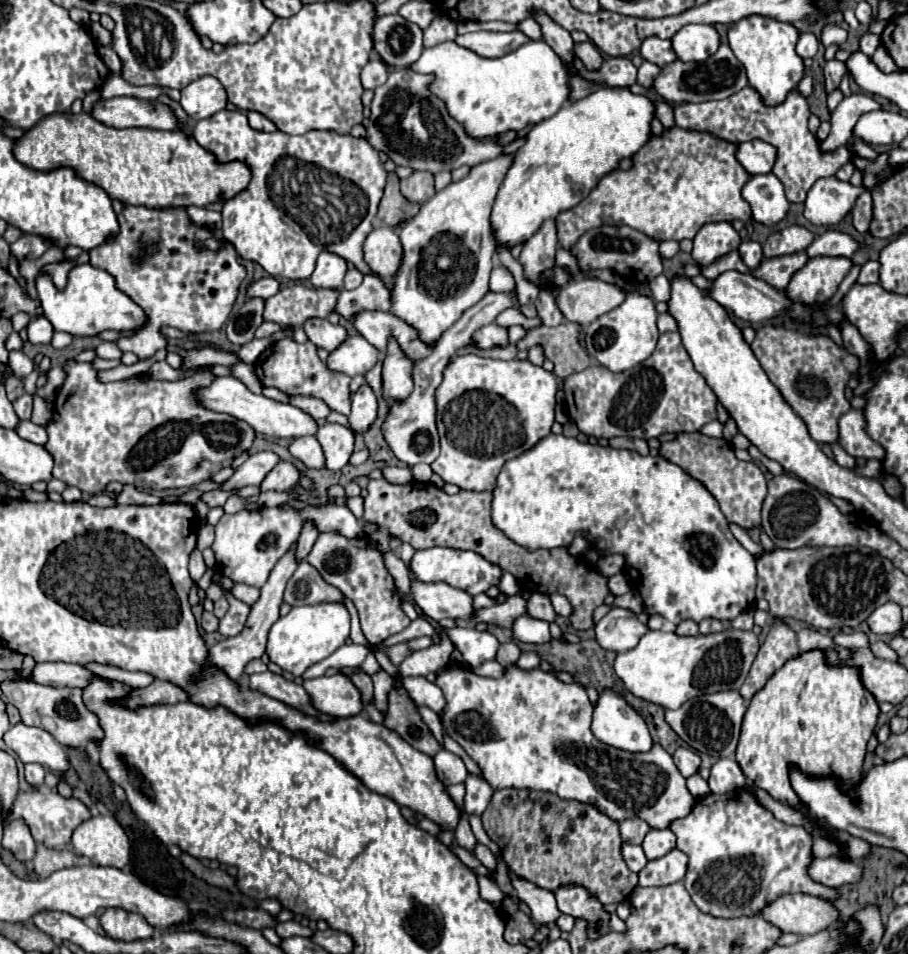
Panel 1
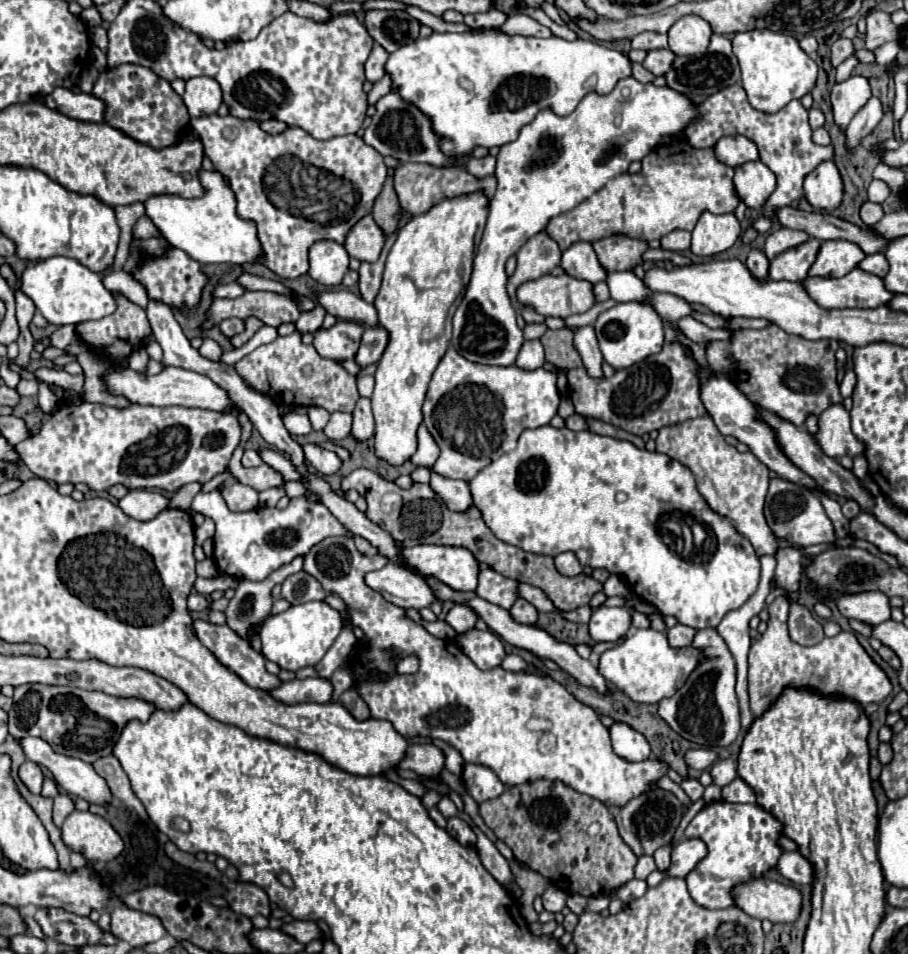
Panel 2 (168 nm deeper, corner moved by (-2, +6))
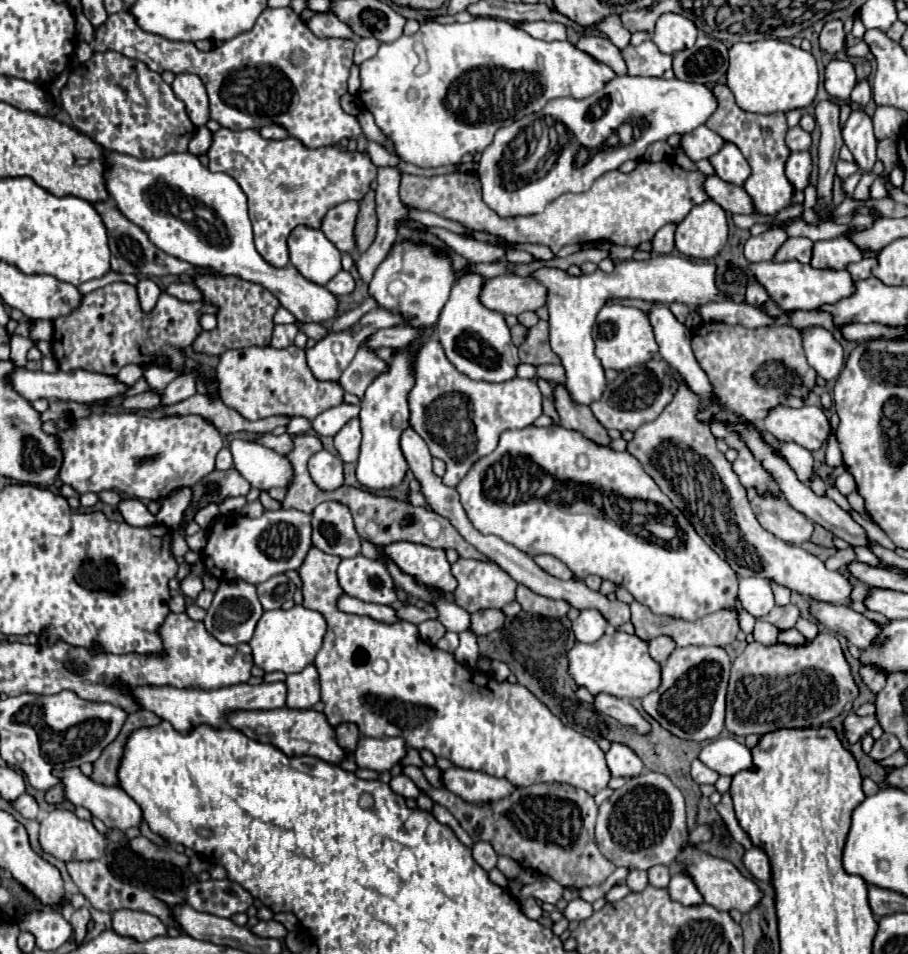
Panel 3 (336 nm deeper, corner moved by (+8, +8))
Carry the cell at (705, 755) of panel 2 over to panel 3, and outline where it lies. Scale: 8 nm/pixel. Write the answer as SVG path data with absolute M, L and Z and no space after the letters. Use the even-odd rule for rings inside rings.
M716 739L708 743L698 759L720 775L736 775L738 771L752 769L750 749L736 739Z

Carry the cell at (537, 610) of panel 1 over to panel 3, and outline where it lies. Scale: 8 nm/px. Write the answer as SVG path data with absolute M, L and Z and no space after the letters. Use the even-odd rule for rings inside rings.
M484 609L472 615L472 631L476 635L486 635L496 629L502 629L504 621L506 621L506 615L502 609Z

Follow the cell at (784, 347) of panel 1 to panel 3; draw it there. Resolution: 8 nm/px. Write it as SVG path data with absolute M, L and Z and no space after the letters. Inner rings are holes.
M704 323L692 335L692 351L712 381L720 403L754 425L762 423L770 409L784 405L790 395L806 399L816 387L818 373L808 365L802 337L792 325L748 329L728 323Z

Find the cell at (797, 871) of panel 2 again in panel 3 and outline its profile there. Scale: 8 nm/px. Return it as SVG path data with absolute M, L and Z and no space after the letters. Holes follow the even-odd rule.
M760 847L748 849L744 855L744 865L758 881L772 881L772 865L764 849Z

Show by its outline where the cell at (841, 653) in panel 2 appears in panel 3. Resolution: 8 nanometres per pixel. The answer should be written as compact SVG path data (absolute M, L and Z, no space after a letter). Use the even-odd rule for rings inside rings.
M820 633L806 645L762 645L752 641L732 663L726 695L726 729L734 735L764 735L782 727L826 725L838 717L860 689L852 677L844 651L832 633Z

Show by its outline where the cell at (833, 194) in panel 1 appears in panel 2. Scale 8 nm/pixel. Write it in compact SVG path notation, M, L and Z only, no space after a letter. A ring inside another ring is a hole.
M822 161L804 179L804 195L812 207L836 209L842 201L842 179L832 161Z

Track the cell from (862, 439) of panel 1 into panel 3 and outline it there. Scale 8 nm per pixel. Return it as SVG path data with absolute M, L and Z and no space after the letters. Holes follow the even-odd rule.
M780 405L780 409L772 409L772 413L762 421L762 427L778 441L794 441L808 451L818 451L832 433L824 409L808 405L800 409Z

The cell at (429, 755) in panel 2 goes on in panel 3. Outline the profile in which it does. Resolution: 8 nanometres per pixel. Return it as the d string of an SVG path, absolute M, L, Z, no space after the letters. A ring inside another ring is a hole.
M362 737L354 751L354 759L362 769L390 771L394 765L400 765L406 753L408 747L402 737L382 737L382 739Z

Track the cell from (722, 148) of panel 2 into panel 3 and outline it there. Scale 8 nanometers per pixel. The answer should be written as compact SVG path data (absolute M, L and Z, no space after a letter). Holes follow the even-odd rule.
M700 125L698 129L682 137L680 147L686 151L686 155L692 161L702 161L702 159L710 159L712 155L716 155L724 147L724 143L726 141L718 133L714 133L706 125Z

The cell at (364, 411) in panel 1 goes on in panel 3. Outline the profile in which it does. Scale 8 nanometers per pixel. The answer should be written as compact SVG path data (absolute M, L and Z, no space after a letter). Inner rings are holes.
M354 417L334 437L334 447L336 447L336 451L344 463L354 463L358 459L360 441L362 441L360 419Z

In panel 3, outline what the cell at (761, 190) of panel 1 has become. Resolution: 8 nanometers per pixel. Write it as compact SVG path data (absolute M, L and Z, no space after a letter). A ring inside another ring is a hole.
M726 143L724 149L720 149L720 153L716 153L716 157L710 157L710 163L714 165L716 175L722 181L740 185L740 187L746 183L746 179L752 173L748 161L740 153L740 149L736 149L736 145L732 145L732 143Z

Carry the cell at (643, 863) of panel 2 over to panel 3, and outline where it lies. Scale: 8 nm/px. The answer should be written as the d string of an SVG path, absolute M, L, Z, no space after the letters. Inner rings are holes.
M632 869L630 875L628 875L628 879L626 879L626 883L628 883L628 887L630 887L632 891L640 891L640 889L644 889L644 887L648 885L646 871L642 871L642 869Z

